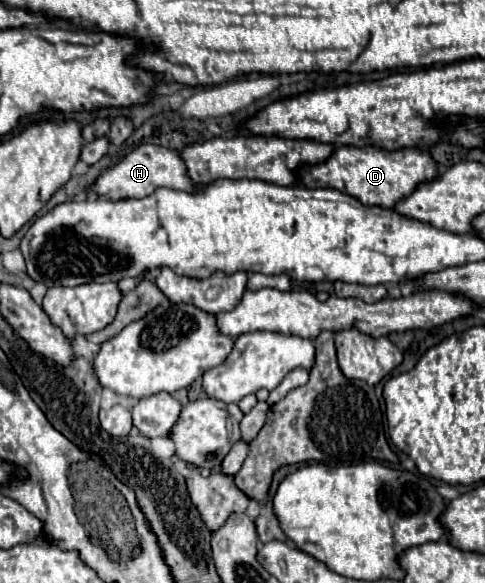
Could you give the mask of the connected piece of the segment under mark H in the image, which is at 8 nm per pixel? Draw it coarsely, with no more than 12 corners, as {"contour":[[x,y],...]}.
{"contour":[[141,144],[91,184],[111,200],[195,192],[175,150]]}

